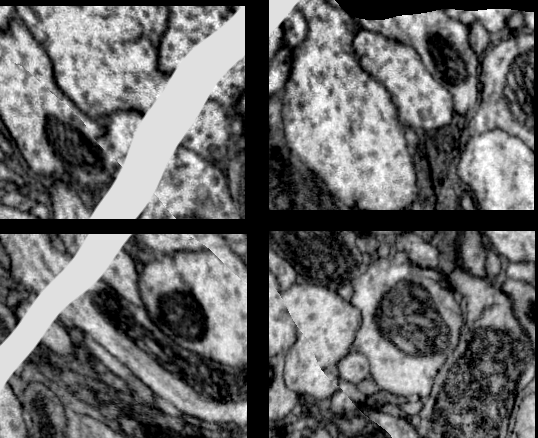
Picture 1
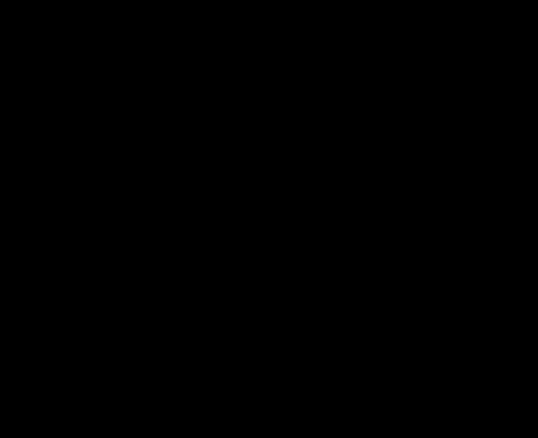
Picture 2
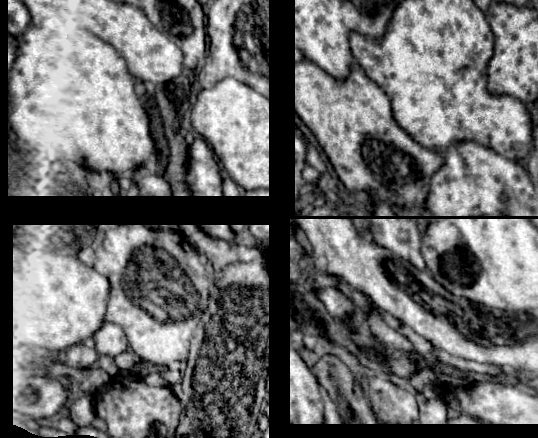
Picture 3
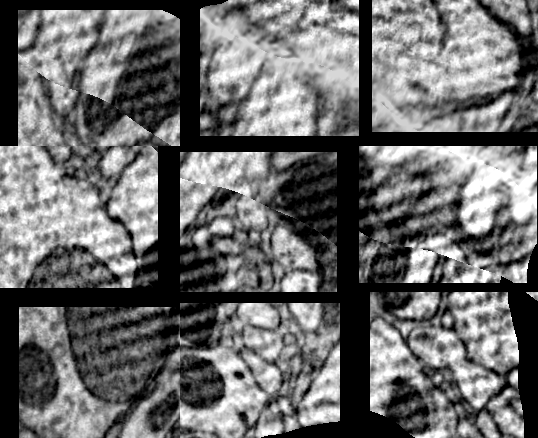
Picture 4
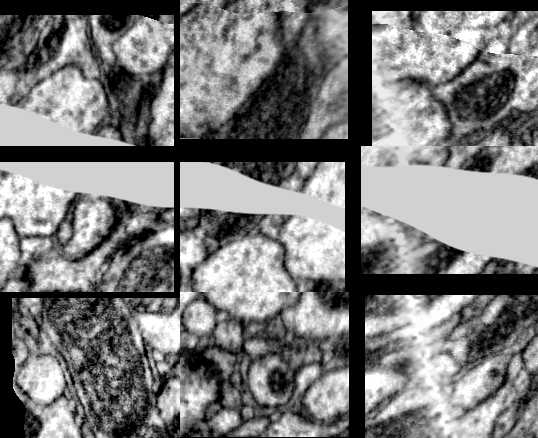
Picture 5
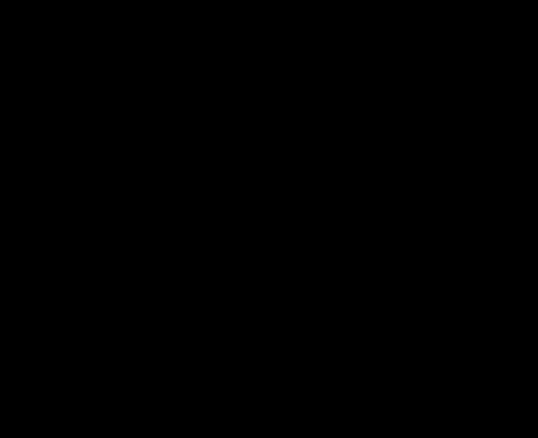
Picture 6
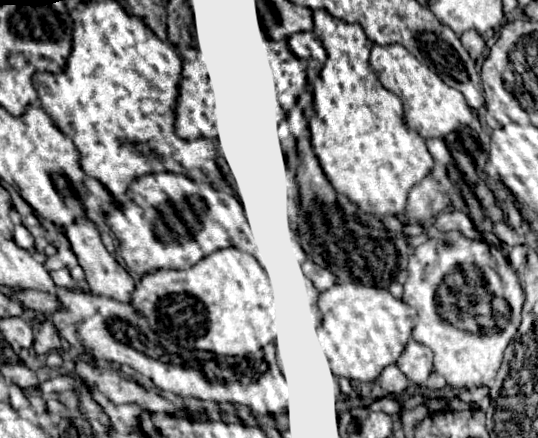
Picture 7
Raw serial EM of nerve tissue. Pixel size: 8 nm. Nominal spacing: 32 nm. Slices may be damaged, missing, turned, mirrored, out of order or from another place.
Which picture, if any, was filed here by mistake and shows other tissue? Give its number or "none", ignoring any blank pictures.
4

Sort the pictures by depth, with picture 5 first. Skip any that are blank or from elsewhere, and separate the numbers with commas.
5, 3, 1, 7

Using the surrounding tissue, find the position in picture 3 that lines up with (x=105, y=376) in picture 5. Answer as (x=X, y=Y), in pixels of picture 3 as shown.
(x=231, y=382)

